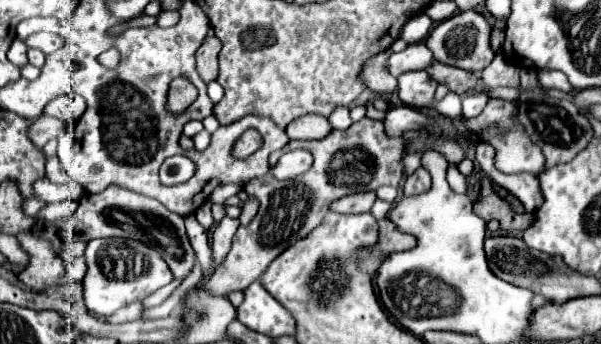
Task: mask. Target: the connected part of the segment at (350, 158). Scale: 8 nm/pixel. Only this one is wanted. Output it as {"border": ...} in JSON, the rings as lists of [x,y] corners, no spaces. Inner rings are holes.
{"border":[[[368,117],[352,123],[344,131],[332,129],[324,139],[318,141],[290,141],[284,149],[270,155],[270,165],[276,165],[278,157],[292,149],[310,151],[314,155],[312,169],[300,175],[296,181],[278,181],[272,175],[264,175],[246,185],[246,193],[260,201],[260,211],[252,225],[236,231],[230,253],[216,267],[212,277],[198,285],[198,291],[222,297],[228,297],[232,291],[244,291],[248,285],[260,279],[262,271],[266,271],[266,265],[270,265],[270,261],[274,261],[282,249],[306,237],[314,227],[320,225],[332,201],[350,193],[376,191],[382,185],[398,187],[404,177],[404,157],[408,155],[406,139],[390,139],[384,133],[382,121]]]}

